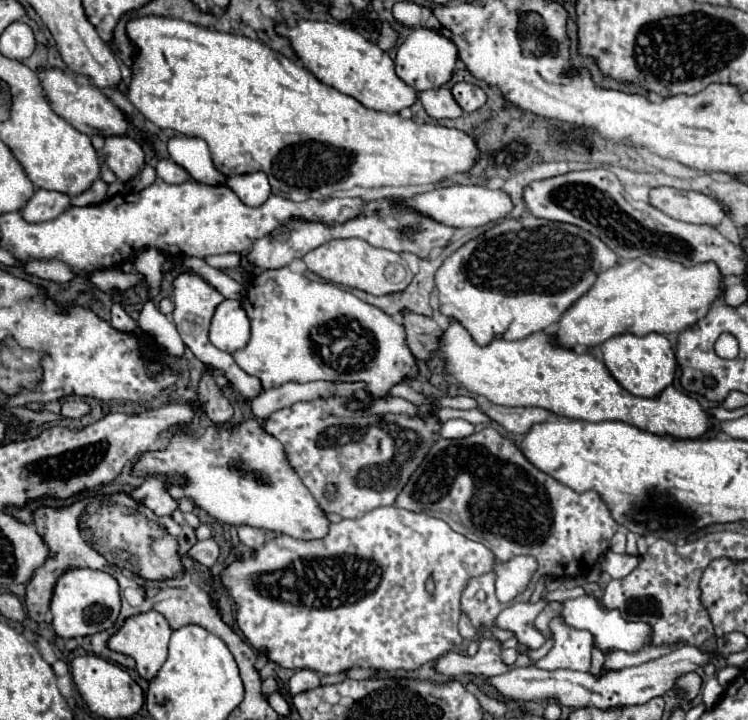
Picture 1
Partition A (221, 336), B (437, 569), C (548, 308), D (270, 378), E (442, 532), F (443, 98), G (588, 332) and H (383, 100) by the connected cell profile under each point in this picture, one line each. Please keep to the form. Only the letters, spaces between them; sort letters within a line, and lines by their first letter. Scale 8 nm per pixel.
A
B E
C
D
F
G
H

